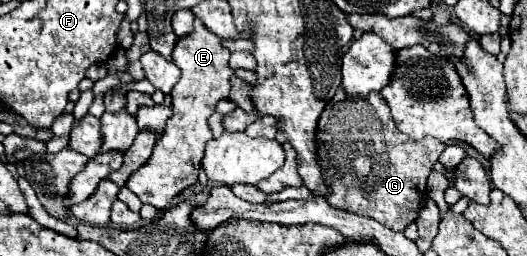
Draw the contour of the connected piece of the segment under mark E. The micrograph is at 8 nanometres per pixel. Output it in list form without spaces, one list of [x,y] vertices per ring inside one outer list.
[[[198,20],[194,22],[194,34],[190,34],[190,38],[178,40],[172,58],[174,64],[182,70],[182,76],[172,90],[174,114],[170,122],[166,122],[164,136],[158,138],[150,162],[138,168],[124,184],[142,200],[142,204],[152,204],[156,210],[166,210],[178,192],[198,180],[204,146],[208,140],[212,140],[208,116],[214,114],[216,104],[222,98],[228,98],[230,78],[234,76],[234,70],[228,66],[230,52],[222,46],[222,38],[212,34]]]

